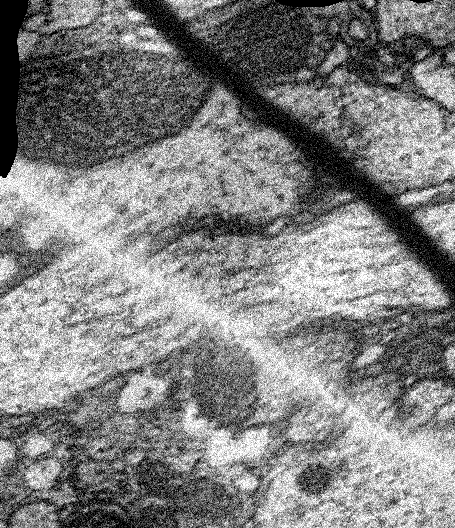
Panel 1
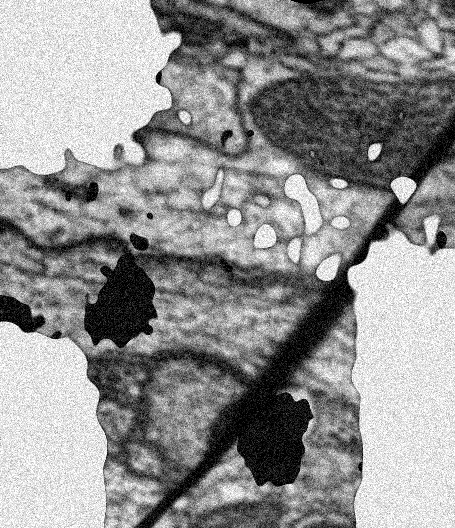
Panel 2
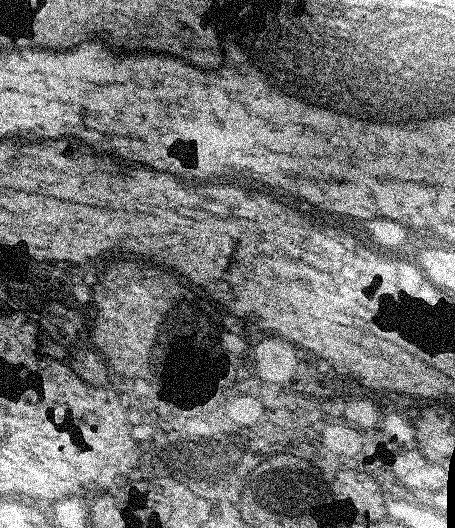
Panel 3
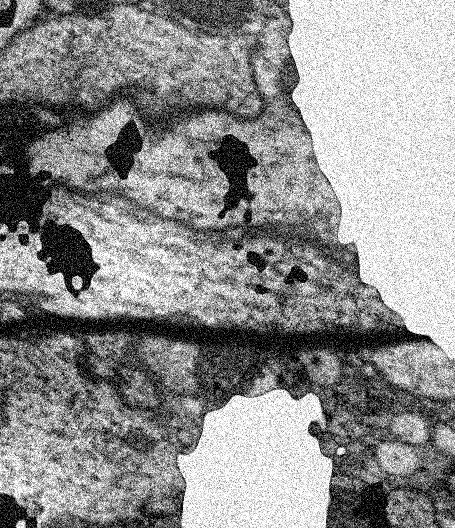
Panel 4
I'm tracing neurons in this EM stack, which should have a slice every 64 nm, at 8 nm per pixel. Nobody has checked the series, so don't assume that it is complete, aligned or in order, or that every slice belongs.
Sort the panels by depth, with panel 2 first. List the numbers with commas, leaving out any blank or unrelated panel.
2, 3, 4, 1

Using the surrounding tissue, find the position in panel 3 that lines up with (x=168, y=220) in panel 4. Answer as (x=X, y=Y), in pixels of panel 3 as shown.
(x=128, y=160)

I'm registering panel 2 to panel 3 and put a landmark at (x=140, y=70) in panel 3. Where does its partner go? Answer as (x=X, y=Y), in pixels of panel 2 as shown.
(x=169, y=160)

